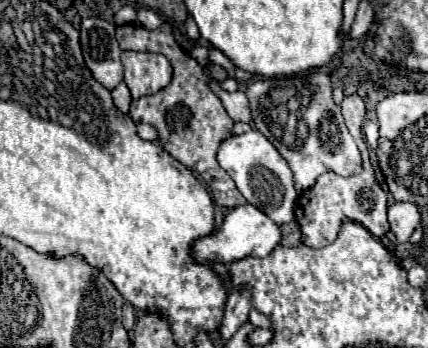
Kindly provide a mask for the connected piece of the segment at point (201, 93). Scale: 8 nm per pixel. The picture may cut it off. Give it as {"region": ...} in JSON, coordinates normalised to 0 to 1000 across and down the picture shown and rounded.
{"region":[[[379,66],[369,83],[346,89],[336,78],[322,72],[280,72],[271,78],[271,112],[280,124],[280,141],[304,141],[304,147],[346,147],[346,152],[379,152],[402,198],[407,198],[407,221],[397,233],[397,244],[388,256],[374,261],[374,273],[350,273],[350,279],[332,279],[308,290],[304,302],[304,336],[318,353],[350,353],[364,365],[369,394],[379,422],[421,468],[430,468],[439,486],[467,497],[467,509],[477,514],[477,526],[491,537],[500,578],[519,595],[556,595],[570,589],[575,572],[565,566],[565,555],[551,543],[547,520],[537,514],[537,503],[509,474],[505,463],[505,434],[514,422],[514,411],[537,394],[537,371],[547,359],[547,348],[533,336],[519,290],[500,273],[500,261],[491,256],[491,233],[519,239],[533,227],[533,210],[514,193],[491,181],[486,198],[467,193],[444,158],[435,158],[402,95],[397,66]]]}

